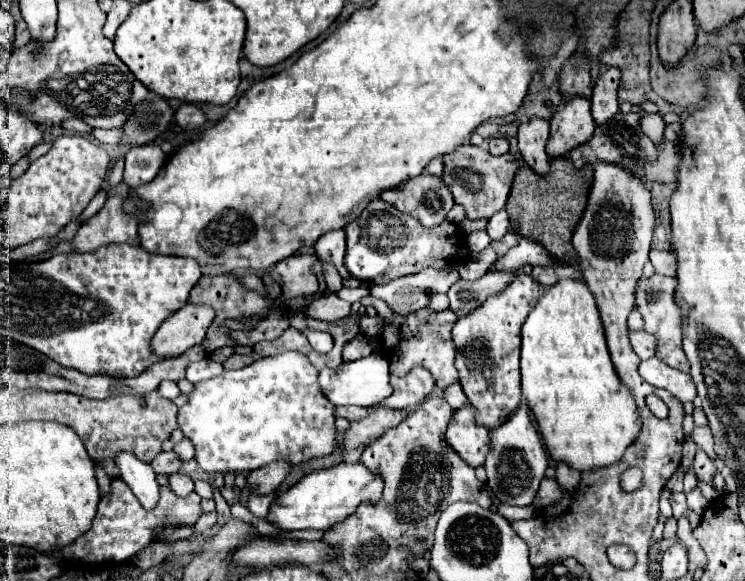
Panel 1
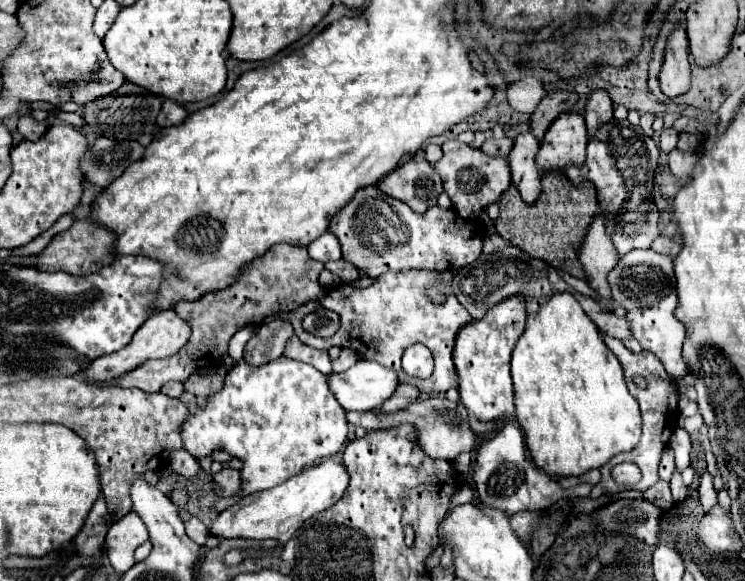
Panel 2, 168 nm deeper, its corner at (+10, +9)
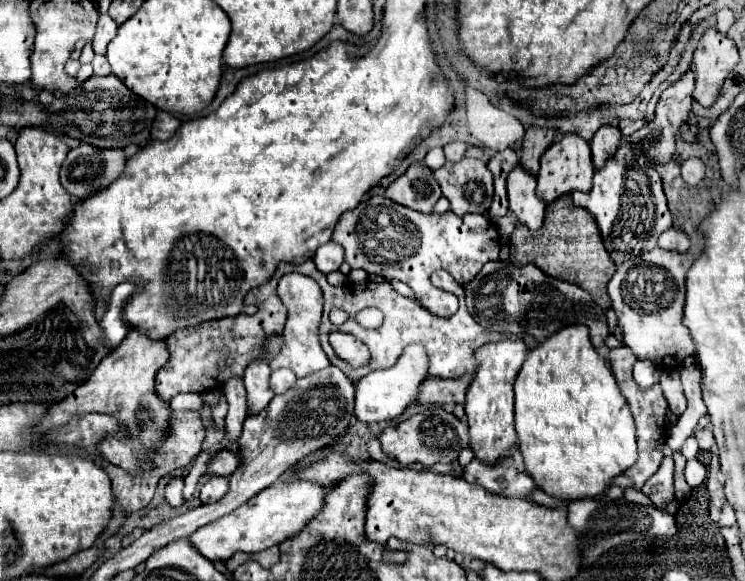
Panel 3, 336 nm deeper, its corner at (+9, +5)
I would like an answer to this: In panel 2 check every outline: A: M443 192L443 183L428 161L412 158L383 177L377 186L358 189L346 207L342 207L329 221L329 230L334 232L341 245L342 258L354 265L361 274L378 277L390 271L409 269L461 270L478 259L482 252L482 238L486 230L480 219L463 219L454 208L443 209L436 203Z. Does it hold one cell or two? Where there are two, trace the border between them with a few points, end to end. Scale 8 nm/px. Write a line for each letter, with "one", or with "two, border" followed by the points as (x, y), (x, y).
A: two, border (377, 185), (385, 194), (405, 202), (418, 214), (423, 213), (436, 203)

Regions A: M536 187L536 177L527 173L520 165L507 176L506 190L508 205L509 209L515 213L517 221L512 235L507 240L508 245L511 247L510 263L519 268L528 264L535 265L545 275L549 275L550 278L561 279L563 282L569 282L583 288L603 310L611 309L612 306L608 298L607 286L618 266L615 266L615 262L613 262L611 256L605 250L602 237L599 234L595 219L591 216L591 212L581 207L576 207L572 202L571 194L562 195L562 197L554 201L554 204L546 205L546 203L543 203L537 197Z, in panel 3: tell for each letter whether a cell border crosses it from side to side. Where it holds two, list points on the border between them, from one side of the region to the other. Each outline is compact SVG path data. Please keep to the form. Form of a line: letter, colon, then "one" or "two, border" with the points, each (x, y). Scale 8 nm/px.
A: two, border (546, 205), (542, 224), (536, 230), (530, 230), (521, 222), (517, 222)

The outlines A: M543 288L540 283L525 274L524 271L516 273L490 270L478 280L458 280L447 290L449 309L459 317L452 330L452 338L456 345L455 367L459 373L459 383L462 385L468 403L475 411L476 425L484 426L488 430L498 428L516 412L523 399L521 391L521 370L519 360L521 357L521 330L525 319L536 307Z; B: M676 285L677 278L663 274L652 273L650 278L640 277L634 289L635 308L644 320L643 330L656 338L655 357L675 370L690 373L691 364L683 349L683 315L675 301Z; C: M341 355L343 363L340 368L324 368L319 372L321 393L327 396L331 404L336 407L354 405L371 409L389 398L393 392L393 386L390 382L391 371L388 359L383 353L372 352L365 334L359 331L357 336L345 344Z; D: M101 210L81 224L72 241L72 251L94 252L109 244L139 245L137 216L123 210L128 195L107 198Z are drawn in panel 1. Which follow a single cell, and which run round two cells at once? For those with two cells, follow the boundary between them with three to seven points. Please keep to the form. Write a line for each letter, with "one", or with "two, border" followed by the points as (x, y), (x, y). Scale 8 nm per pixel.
A: two, border (515, 273), (510, 283), (502, 291), (490, 296), (482, 304), (459, 318)
B: one
C: two, border (371, 352), (364, 357), (343, 363)
D: one

